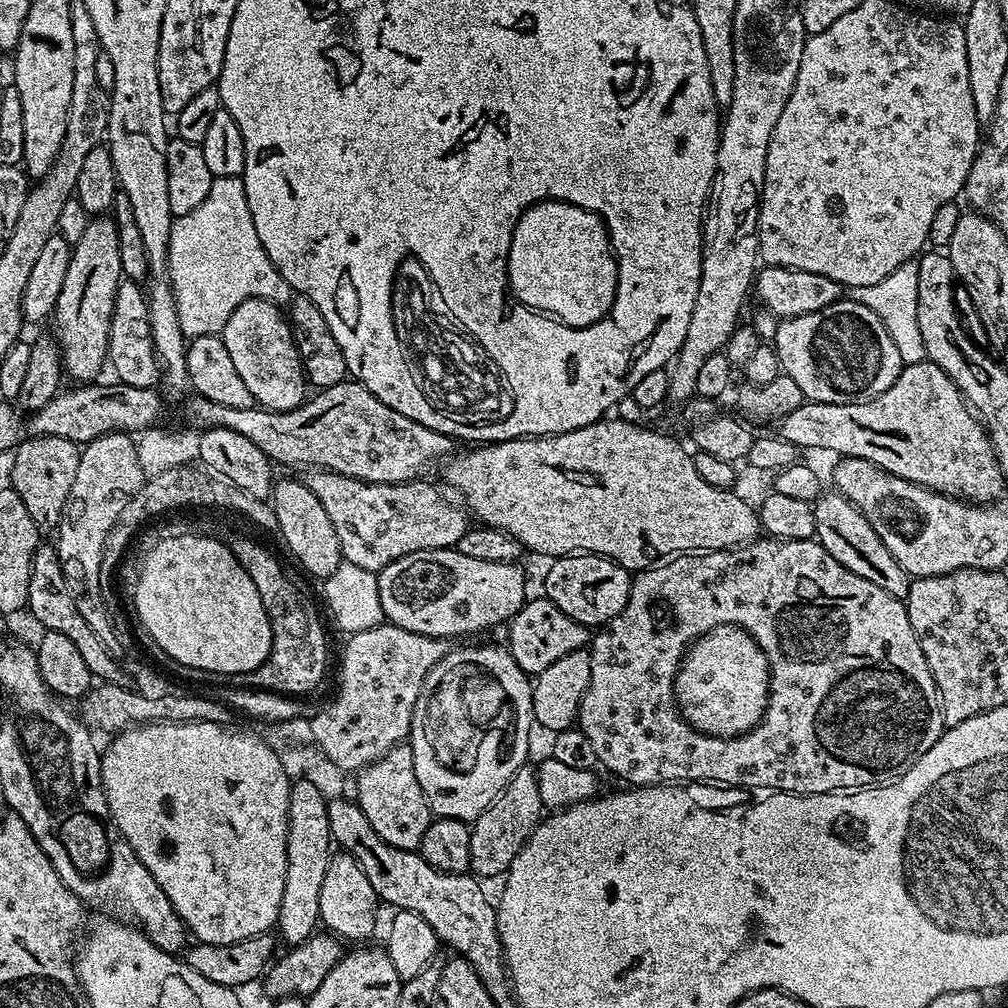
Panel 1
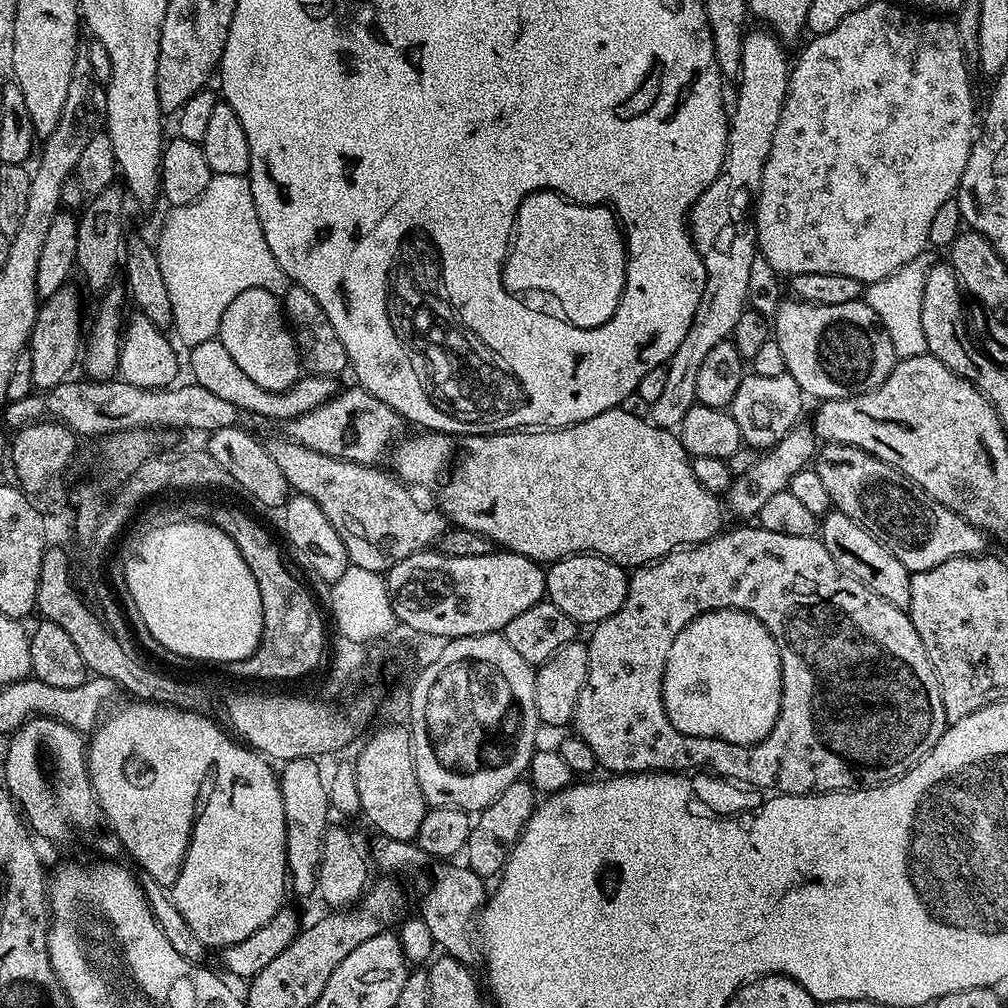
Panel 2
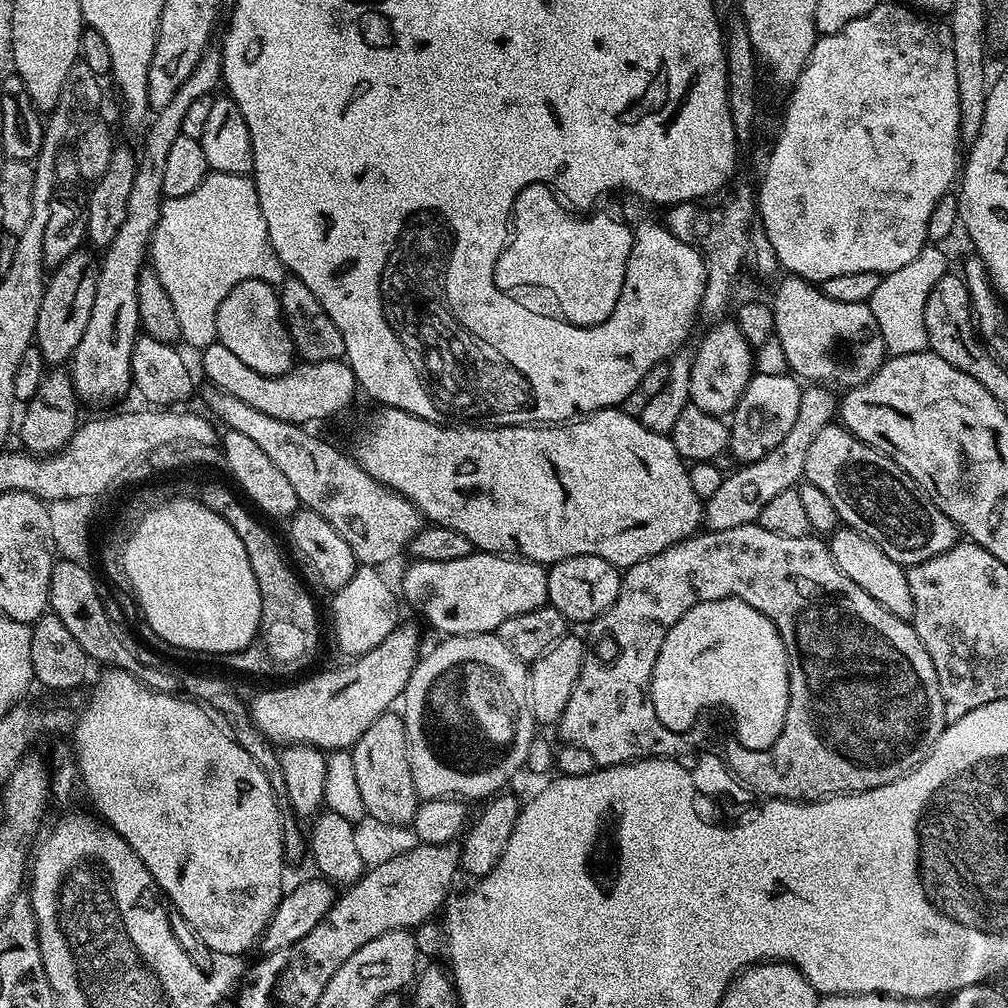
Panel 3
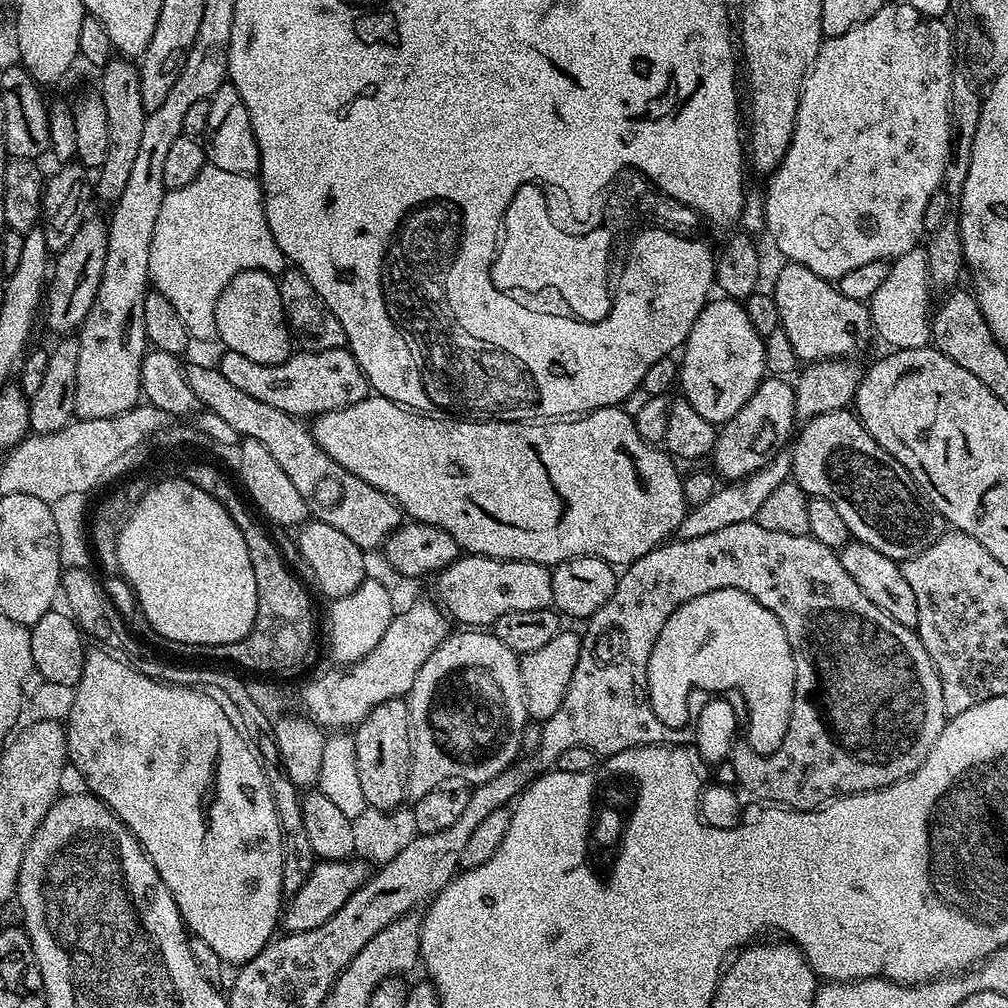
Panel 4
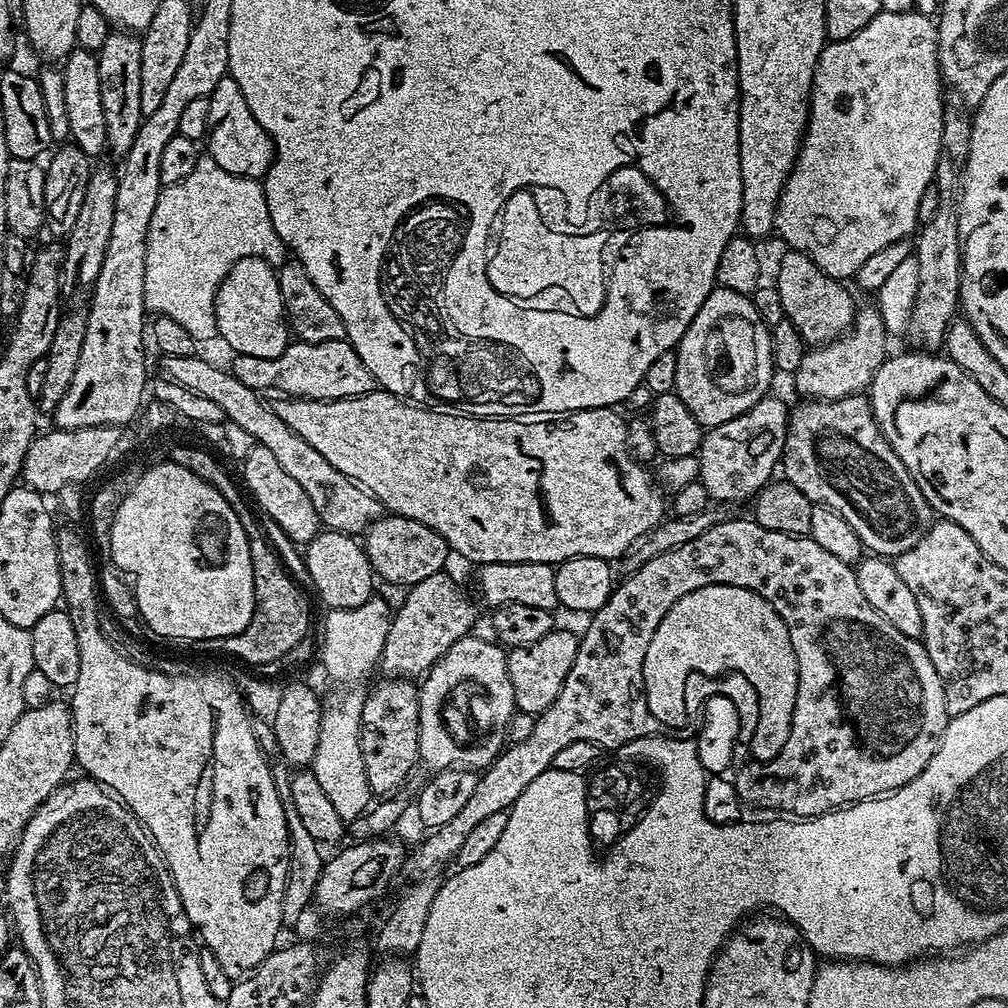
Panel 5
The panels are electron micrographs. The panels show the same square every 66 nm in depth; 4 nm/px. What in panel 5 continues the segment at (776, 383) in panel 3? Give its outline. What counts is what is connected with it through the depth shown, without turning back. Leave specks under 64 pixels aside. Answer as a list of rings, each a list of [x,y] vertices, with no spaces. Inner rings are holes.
[[[760,400],[746,414],[705,431],[704,441],[700,443],[698,453],[700,458],[699,481],[706,486],[708,495],[713,501],[721,500],[724,504],[740,504],[743,500],[751,501],[775,475],[773,472],[775,468],[777,471],[784,451],[790,410],[782,401],[771,400]]]

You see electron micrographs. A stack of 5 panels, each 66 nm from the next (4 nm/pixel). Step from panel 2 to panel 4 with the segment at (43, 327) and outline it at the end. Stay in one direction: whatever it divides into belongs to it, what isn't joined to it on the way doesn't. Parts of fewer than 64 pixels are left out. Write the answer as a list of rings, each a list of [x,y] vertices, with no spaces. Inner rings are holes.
[[[85,215],[82,226],[78,226],[78,234],[66,246],[64,252],[55,257],[50,268],[50,279],[42,299],[42,320],[56,334],[76,334],[86,322],[86,314],[90,314],[90,306],[94,306],[94,298],[98,294],[98,286],[102,282],[102,266],[106,266],[106,246],[108,245],[108,225],[102,219]]]

